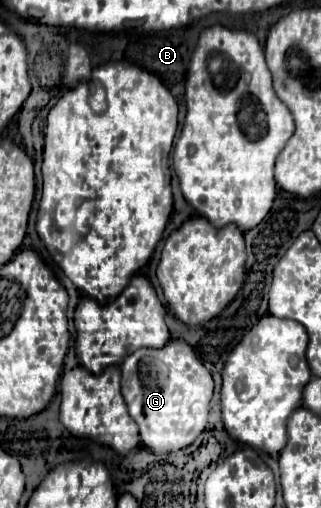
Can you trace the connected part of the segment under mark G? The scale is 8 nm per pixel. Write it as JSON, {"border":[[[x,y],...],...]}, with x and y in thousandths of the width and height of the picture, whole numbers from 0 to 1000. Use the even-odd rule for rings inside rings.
{"border":[[[530,669],[511,685],[436,685],[380,720],[380,780],[436,843],[442,874],[480,894],[523,894],[592,878],[648,831],[667,752],[604,689],[573,669]]]}

